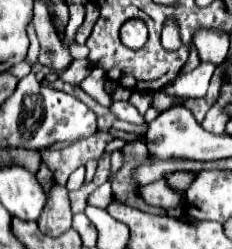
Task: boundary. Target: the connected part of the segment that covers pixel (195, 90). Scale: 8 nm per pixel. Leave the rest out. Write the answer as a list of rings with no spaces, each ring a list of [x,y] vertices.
[[[202,62],[196,70],[188,72],[188,74],[182,72],[174,82],[164,88],[164,91],[170,96],[202,98],[204,92],[208,90],[208,84],[210,84],[214,70],[216,70],[214,66],[210,66],[208,62]]]

